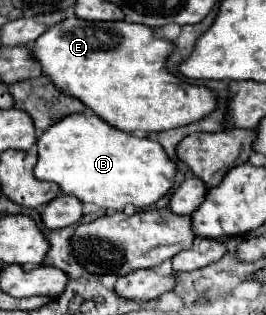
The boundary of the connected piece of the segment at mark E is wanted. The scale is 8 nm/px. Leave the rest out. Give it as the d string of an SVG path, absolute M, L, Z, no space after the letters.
M67 16L65 20L51 26L45 34L41 34L31 46L31 58L39 62L41 74L47 76L55 88L61 88L63 94L81 100L93 114L101 120L109 122L117 130L133 132L161 132L177 126L185 126L189 122L197 122L199 118L211 114L215 110L215 96L205 86L193 86L183 82L181 78L169 74L165 70L165 58L173 50L173 44L155 38L153 30L143 24L131 22L87 22L77 16Z

